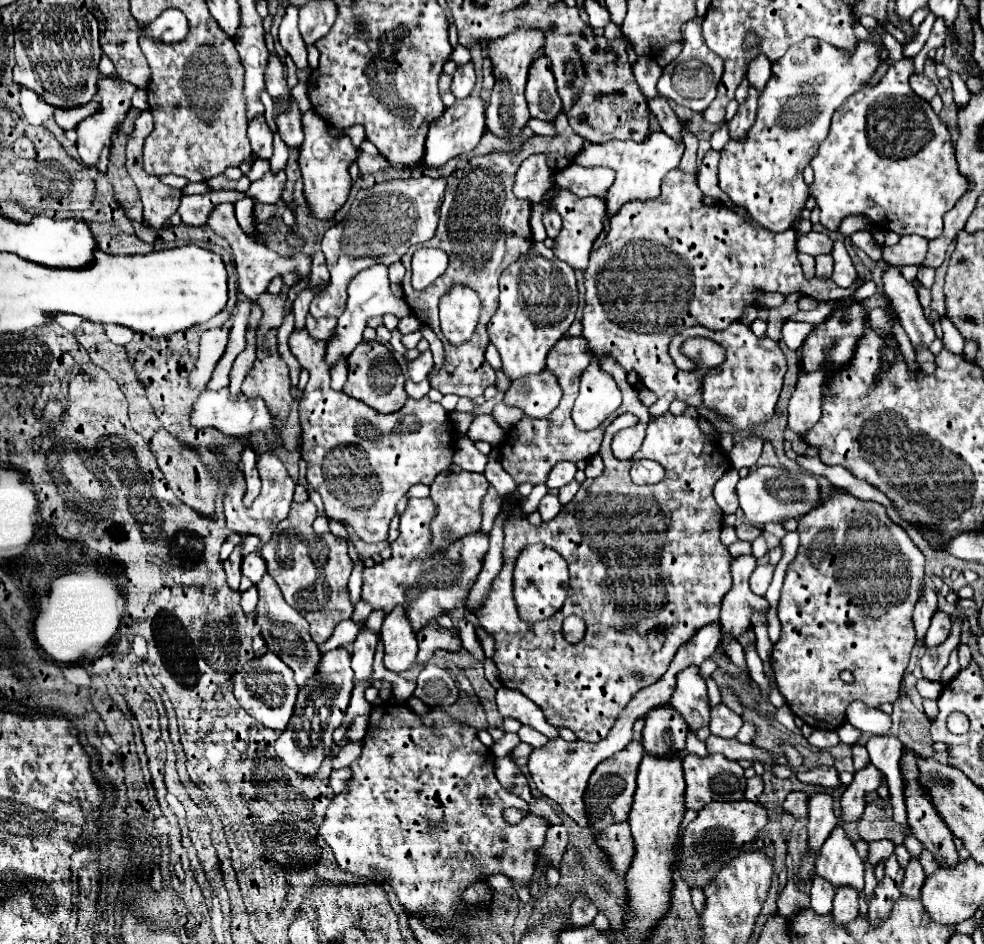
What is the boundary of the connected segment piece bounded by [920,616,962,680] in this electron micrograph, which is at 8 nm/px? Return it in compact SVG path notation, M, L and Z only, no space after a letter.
M962 616L956 618L950 636L948 636L940 646L928 648L928 650L924 652L924 656L922 656L922 660L920 660L924 678L928 678L928 680L940 680L940 674L942 674L942 670L944 670L946 664L948 664L950 652L960 644L960 630L962 630Z

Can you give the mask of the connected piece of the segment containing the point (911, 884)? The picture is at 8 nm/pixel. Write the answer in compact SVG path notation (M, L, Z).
M910 858L910 864L906 868L904 882L902 882L902 888L900 888L902 896L906 896L906 898L918 898L924 880L926 880L926 876L924 876L924 870L922 870L920 862L916 858Z

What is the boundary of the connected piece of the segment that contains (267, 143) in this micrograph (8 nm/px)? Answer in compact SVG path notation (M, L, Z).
M256 118L248 124L248 140L252 146L252 154L262 160L270 160L272 156L272 132L264 118Z

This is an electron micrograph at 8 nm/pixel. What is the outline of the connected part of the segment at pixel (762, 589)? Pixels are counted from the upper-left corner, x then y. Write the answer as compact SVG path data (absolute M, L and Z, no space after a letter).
M760 564L756 566L752 578L750 578L750 588L756 596L764 596L768 586L770 586L770 580L772 580L772 572L774 572L774 566L772 564Z

